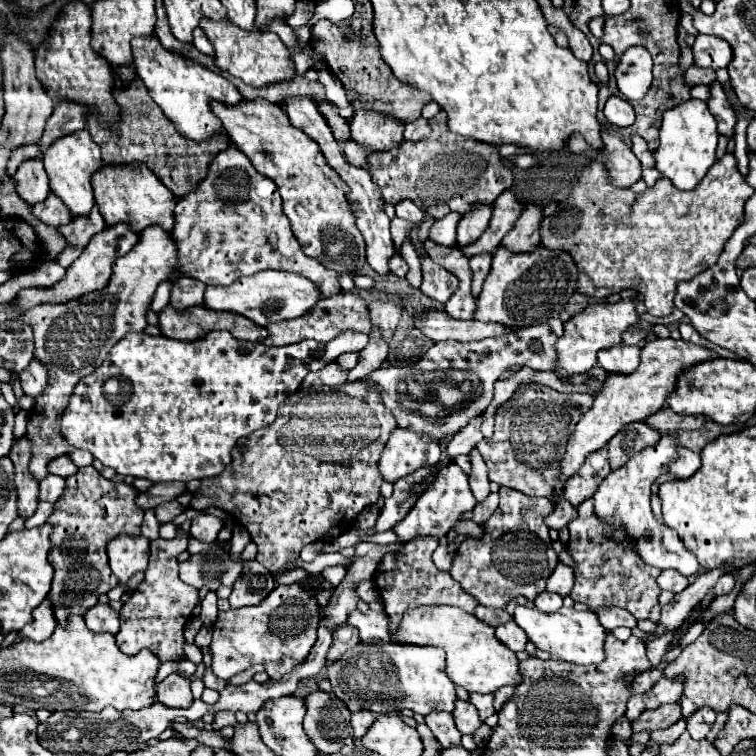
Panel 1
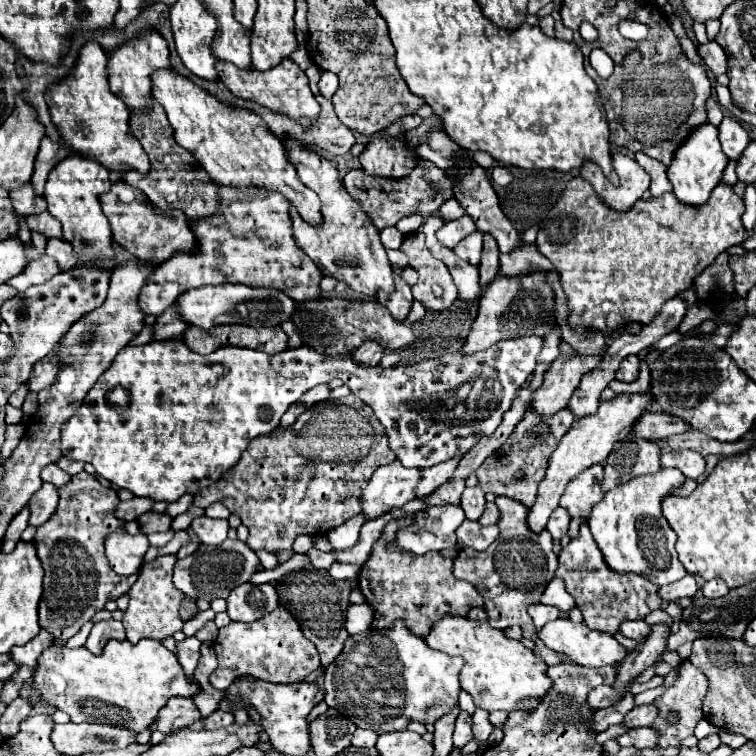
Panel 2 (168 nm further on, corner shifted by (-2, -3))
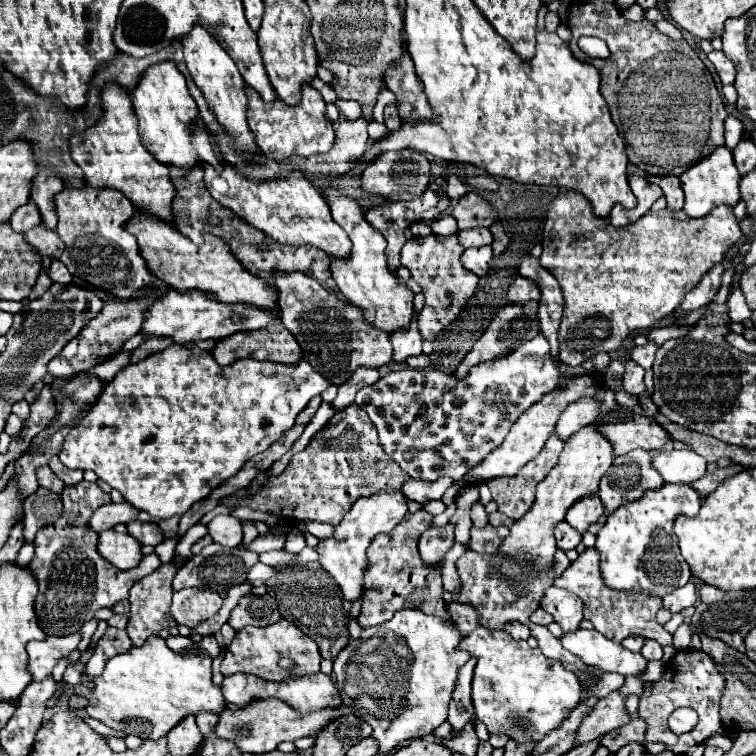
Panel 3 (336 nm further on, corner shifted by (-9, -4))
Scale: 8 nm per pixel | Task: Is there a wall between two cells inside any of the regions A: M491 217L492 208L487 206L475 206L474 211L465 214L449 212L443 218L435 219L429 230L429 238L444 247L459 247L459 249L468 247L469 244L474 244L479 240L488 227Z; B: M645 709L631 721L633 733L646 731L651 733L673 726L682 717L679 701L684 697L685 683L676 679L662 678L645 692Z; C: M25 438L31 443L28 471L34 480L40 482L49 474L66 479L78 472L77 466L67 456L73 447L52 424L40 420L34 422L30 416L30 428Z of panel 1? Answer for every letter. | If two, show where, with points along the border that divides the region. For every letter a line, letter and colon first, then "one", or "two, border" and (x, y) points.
A: two, border (463, 214), (456, 225), (454, 243), (457, 246)
B: two, border (678, 703), (666, 703), (653, 710), (644, 709)
C: two, border (66, 455), (63, 454), (55, 457), (46, 466), (46, 470), (49, 473)

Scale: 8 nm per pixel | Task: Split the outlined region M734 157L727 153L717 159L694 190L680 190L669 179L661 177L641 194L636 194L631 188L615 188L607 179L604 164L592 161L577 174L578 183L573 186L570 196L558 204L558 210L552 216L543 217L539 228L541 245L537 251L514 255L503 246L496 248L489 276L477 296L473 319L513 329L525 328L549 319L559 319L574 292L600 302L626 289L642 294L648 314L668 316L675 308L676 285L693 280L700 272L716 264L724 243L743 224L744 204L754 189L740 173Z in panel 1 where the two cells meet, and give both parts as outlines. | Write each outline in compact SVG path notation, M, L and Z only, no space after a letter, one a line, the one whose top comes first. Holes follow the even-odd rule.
M727 153L717 159L694 190L680 190L669 179L661 177L641 194L636 194L631 188L615 188L607 179L604 164L592 161L577 174L578 183L573 186L570 196L558 204L558 210L552 216L543 217L539 228L541 246L566 252L574 259L578 276L575 287L583 296L600 302L622 290L637 290L642 294L648 314L668 316L675 308L676 285L693 280L700 272L716 264L724 243L743 224L744 204L754 189L740 173L734 157Z
M540 245L537 251L514 255L499 246L493 252L489 276L477 296L473 319L513 329L559 319L568 299L577 292L577 280L576 263L566 252L549 250Z

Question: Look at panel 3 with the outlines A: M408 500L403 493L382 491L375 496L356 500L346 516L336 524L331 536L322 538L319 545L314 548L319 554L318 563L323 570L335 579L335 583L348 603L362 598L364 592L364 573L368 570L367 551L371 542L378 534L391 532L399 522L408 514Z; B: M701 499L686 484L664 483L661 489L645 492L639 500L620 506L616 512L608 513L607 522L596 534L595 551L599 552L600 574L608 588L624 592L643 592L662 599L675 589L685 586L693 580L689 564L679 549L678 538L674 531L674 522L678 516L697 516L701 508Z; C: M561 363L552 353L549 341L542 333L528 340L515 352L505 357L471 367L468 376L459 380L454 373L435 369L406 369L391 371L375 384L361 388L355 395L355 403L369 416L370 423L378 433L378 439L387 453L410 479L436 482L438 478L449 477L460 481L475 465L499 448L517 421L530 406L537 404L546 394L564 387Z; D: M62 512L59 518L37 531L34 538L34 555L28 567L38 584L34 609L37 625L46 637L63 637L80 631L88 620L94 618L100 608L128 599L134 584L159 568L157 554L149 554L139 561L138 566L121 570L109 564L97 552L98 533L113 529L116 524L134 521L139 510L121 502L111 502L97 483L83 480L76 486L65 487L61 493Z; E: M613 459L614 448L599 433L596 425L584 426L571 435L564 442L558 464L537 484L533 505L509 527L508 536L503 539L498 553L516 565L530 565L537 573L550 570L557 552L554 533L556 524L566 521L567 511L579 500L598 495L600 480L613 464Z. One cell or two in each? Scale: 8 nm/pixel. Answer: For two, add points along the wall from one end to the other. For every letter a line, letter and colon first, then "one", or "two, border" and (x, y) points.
A: one
B: one
C: one
D: two, border (111, 502), (101, 505), (86, 522), (97, 533)
E: one

